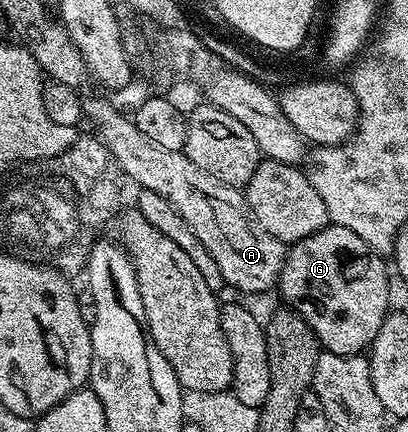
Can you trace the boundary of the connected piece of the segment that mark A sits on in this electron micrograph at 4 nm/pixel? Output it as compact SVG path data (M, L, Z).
M93 95L89 101L84 103L81 112L84 117L92 117L94 121L97 121L99 127L97 138L106 145L117 168L123 174L126 172L138 184L139 190L156 191L156 195L168 199L168 203L172 203L172 207L176 207L176 211L184 219L184 223L188 223L188 227L192 227L192 231L196 231L196 239L200 239L200 243L204 243L204 247L208 247L208 255L212 255L212 259L216 259L216 267L220 267L222 280L227 286L231 285L232 288L239 289L242 293L266 293L269 289L271 292L277 286L284 260L283 242L268 235L268 231L264 231L264 227L260 227L260 223L256 223L246 202L245 192L241 188L228 183L220 183L220 179L208 175L208 171L200 171L200 167L196 167L196 163L192 163L192 159L188 159L185 151L160 147L156 143L152 143L152 139L148 139L141 133L127 114L125 117L112 102L105 101L99 95Z

